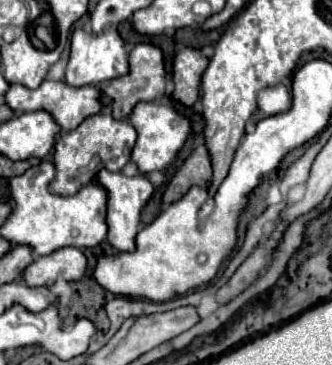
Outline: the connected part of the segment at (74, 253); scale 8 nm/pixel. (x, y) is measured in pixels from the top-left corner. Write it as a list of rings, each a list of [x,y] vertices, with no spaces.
[[[79,248],[57,250],[49,256],[37,258],[29,268],[25,268],[23,280],[27,286],[51,286],[61,274],[67,282],[77,282],[85,276],[87,256]]]

